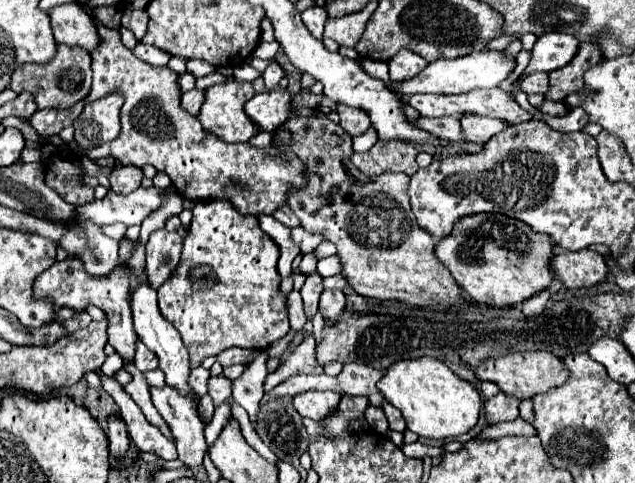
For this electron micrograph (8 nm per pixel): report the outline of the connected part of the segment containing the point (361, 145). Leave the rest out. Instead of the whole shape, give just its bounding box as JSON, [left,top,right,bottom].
[354,127,376,153]

